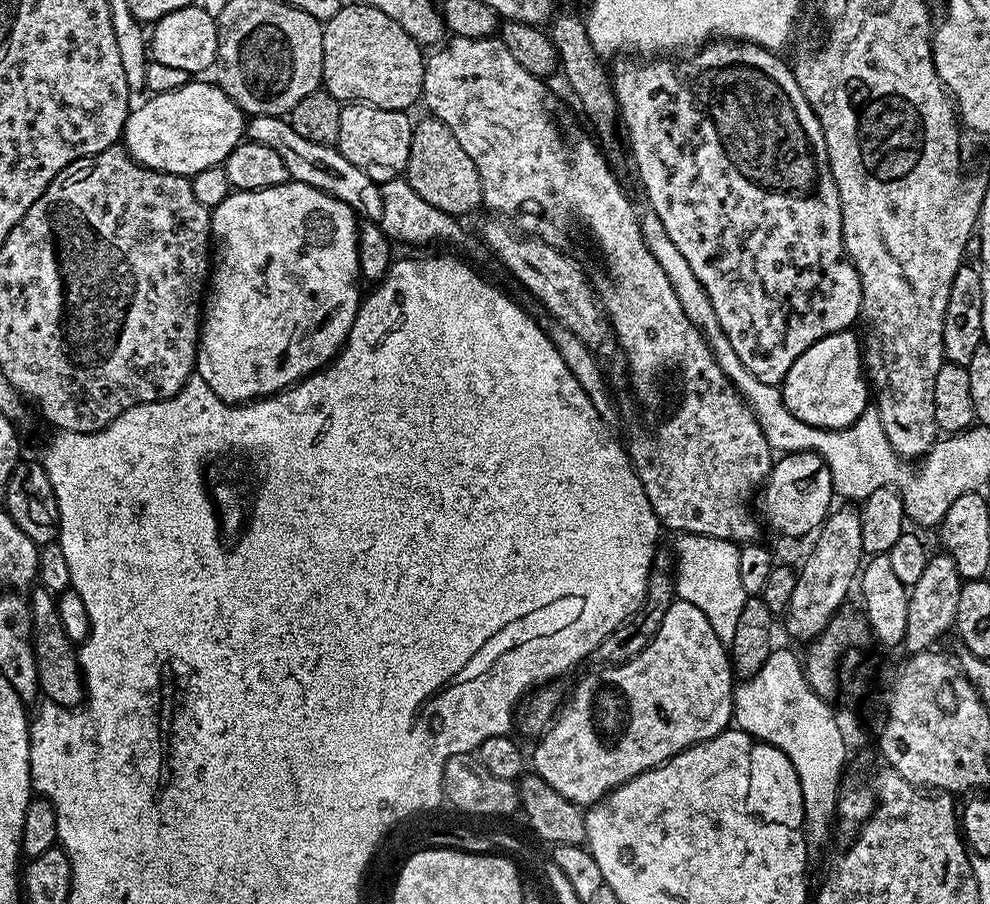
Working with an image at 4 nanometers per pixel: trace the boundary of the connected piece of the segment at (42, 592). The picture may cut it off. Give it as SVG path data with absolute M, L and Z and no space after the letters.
M36 586L32 589L30 599L32 601L32 649L38 666L40 692L45 701L63 708L75 708L83 701L86 689L77 649L72 641L66 638L66 630L62 630L62 618L58 618L57 597L46 589Z

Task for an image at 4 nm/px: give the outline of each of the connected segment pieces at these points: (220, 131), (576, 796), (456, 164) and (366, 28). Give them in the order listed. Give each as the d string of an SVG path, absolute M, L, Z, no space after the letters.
M192 78L178 90L158 92L147 97L141 108L133 107L124 123L123 147L139 164L175 176L192 177L207 168L223 165L224 159L246 136L246 114L220 89L219 83L207 84L204 78Z
M673 599L662 626L634 659L601 667L601 672L592 672L577 682L572 697L567 697L543 736L535 741L536 749L530 752L531 771L550 782L562 798L591 806L619 784L725 731L734 720L734 669L720 634L698 606L688 600Z
M425 117L410 132L404 178L414 192L435 209L463 217L462 214L470 213L483 203L481 175L450 128L436 117Z
M359 2L345 3L324 24L322 38L322 81L323 91L329 92L335 100L355 102L360 106L371 106L403 113L412 103L421 99L424 90L424 65L426 56L421 45L416 43L394 18L382 14L382 10L374 10L374 6L362 6Z

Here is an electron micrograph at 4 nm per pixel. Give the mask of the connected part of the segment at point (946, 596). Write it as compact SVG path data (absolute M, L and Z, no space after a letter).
M938 552L929 557L926 569L918 582L911 585L907 600L906 634L903 649L909 655L929 651L947 631L956 623L957 606L963 580L954 566L953 559L945 552Z

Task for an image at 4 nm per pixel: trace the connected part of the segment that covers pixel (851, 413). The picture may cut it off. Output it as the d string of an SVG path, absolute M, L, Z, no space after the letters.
M855 331L835 332L810 346L790 366L782 385L784 404L802 422L815 428L849 428L866 407L862 344Z

